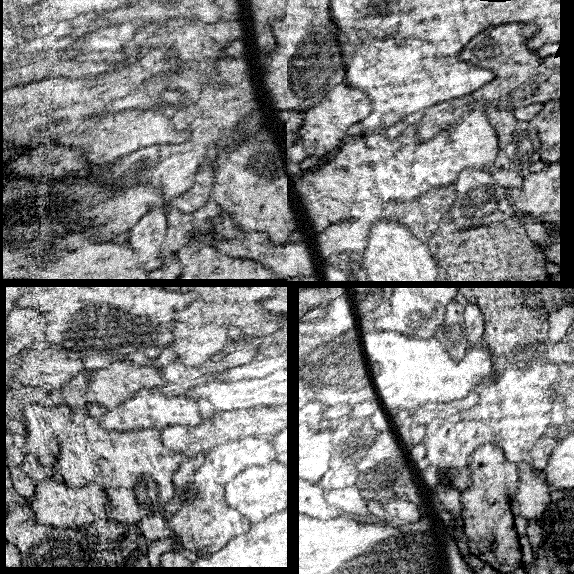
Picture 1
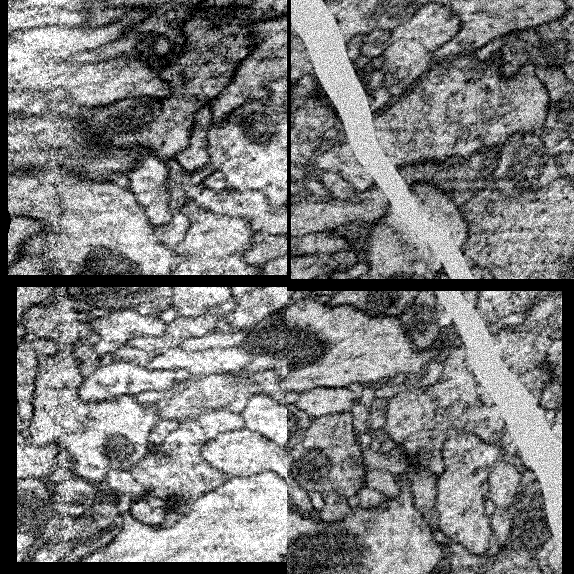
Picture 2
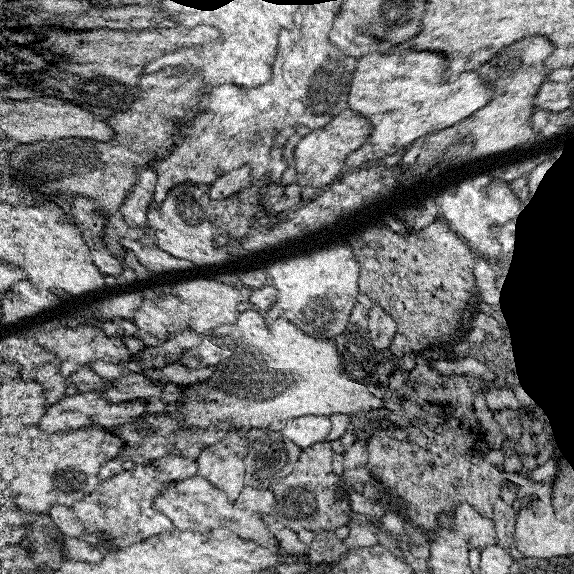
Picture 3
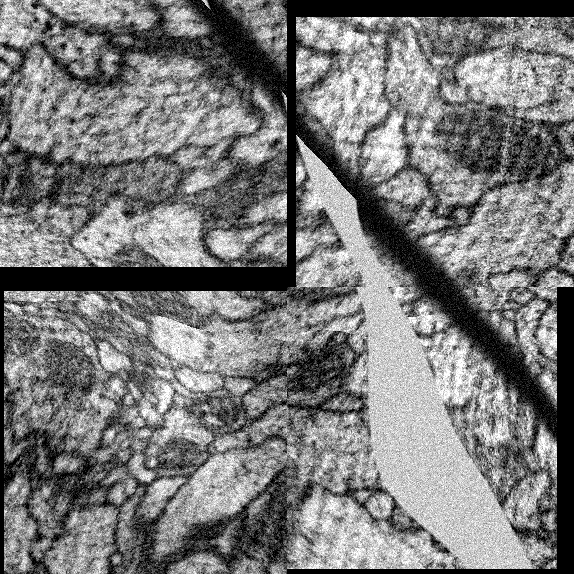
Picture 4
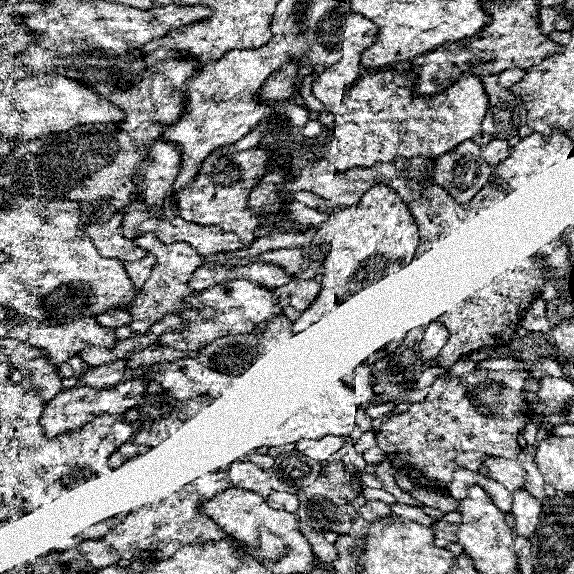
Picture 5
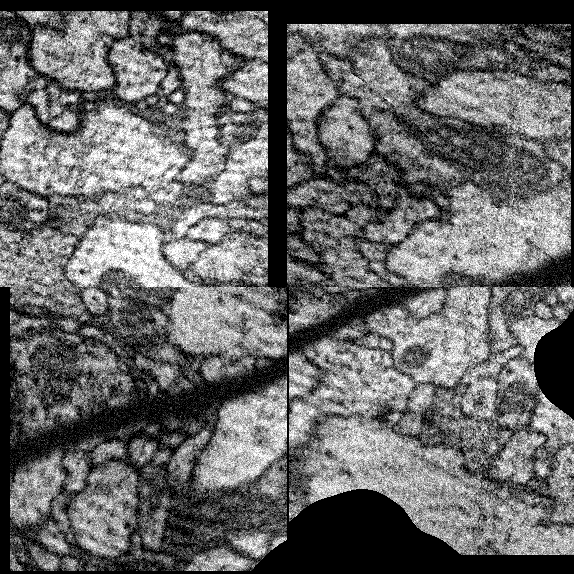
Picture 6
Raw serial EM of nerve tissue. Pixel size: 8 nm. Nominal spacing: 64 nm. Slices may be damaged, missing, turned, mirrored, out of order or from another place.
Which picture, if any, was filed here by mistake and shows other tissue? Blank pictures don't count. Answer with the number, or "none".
none

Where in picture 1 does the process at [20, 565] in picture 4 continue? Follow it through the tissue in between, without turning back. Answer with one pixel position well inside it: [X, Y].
[487, 519]

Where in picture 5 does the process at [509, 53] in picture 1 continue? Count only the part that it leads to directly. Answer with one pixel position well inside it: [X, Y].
[514, 41]

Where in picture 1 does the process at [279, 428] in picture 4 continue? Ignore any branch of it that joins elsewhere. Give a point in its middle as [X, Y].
[307, 452]

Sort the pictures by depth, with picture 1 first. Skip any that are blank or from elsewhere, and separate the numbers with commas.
1, 2, 3, 5, 6, 4

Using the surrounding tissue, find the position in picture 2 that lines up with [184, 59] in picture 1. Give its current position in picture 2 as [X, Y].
[178, 8]

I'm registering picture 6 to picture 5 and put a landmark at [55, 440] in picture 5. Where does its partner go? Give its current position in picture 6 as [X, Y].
[435, 314]

